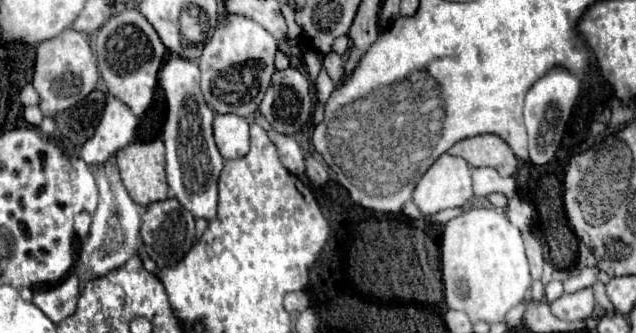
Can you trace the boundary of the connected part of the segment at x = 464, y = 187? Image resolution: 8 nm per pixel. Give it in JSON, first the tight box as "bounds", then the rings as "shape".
{"bounds":[413,154,473,216],"shape":[[[441,154],[433,166],[421,176],[421,180],[417,182],[415,190],[413,190],[413,202],[415,206],[425,214],[425,216],[433,216],[445,208],[455,208],[455,206],[465,206],[467,202],[473,200],[473,190],[471,190],[471,166],[459,158],[459,156],[451,156],[451,154]]]}

